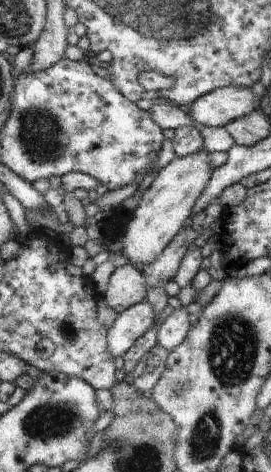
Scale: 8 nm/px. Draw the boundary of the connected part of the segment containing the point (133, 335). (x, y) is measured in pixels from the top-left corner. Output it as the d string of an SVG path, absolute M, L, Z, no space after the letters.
M150 302L139 303L118 314L115 323L107 330L107 350L112 357L124 356L156 322Z

